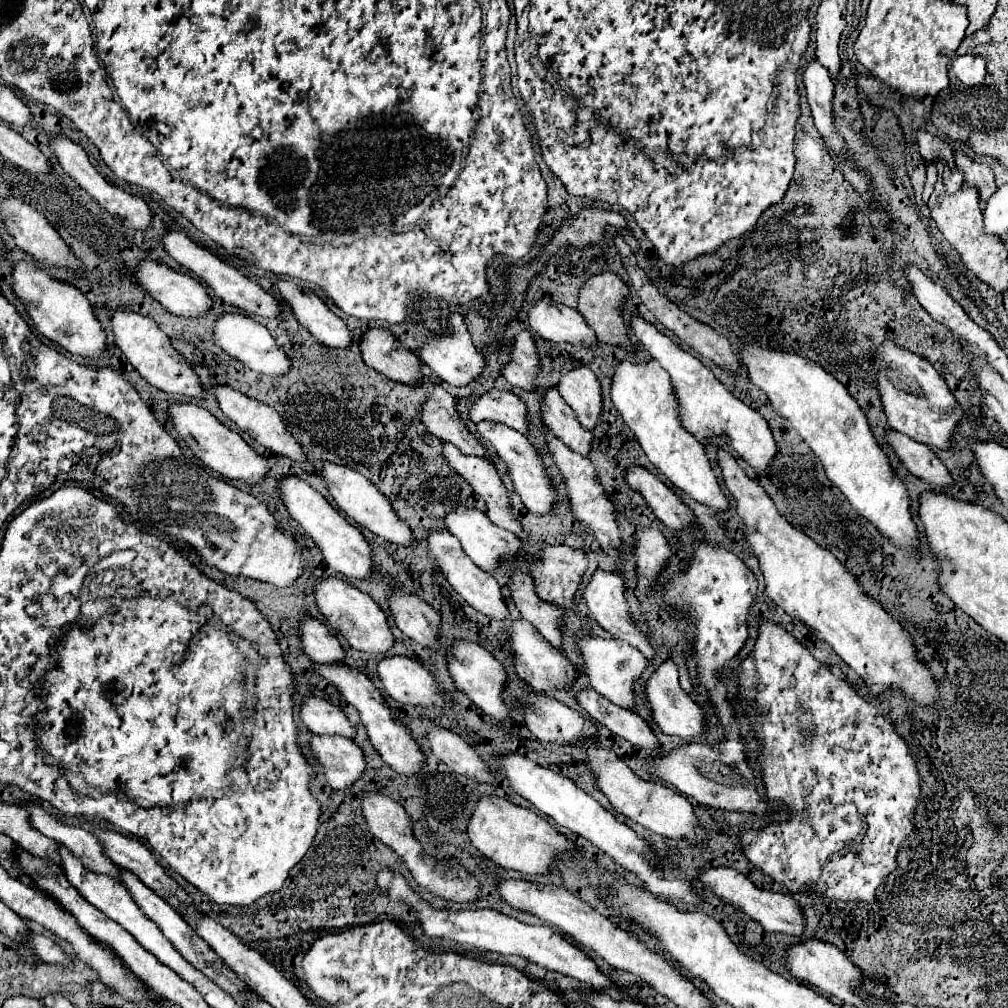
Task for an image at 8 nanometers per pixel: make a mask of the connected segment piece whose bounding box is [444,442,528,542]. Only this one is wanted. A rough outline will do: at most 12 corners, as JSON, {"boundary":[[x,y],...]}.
{"boundary":[[444,442],[450,466],[488,506],[496,526],[528,542],[496,468]]}

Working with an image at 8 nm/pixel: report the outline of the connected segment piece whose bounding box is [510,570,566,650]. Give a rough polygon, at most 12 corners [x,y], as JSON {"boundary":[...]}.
{"boundary":[[514,570],[510,590],[522,618],[560,648],[564,610],[544,602]]}

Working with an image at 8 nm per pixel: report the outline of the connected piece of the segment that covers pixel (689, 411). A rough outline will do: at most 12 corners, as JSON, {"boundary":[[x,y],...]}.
{"boundary":[[634,316],[702,444],[726,436],[754,470],[778,454],[768,422],[692,354]]}

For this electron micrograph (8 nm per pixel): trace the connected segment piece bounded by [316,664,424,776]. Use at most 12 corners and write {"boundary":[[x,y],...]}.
{"boundary":[[316,664],[360,712],[370,742],[400,776],[424,754],[362,672]]}

